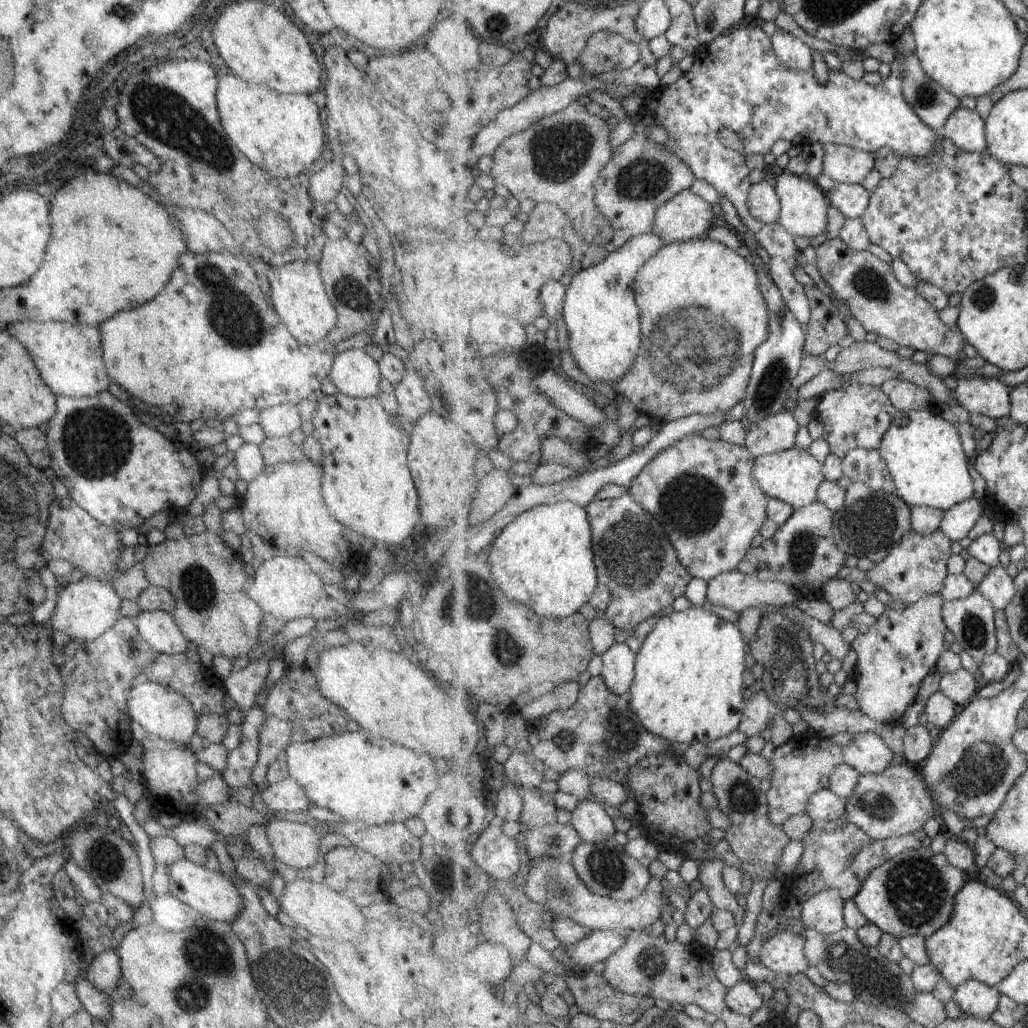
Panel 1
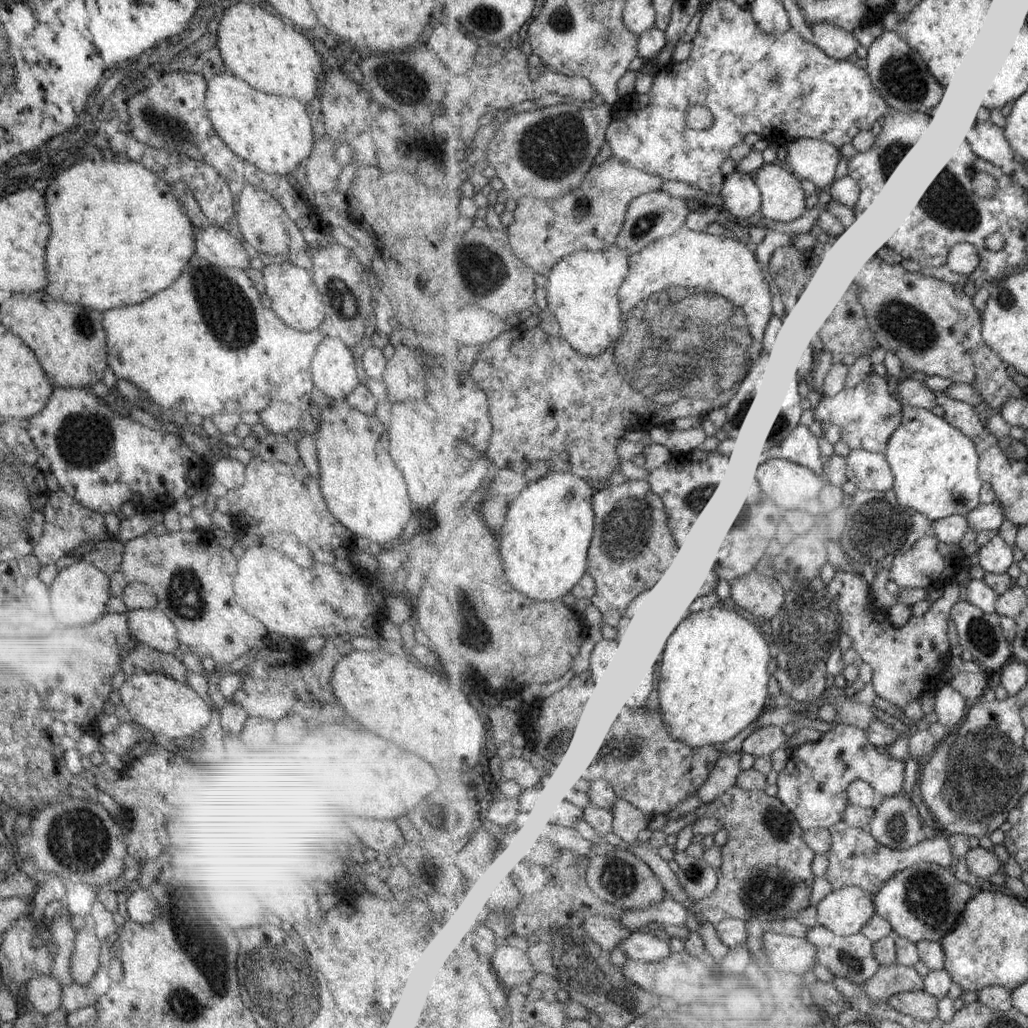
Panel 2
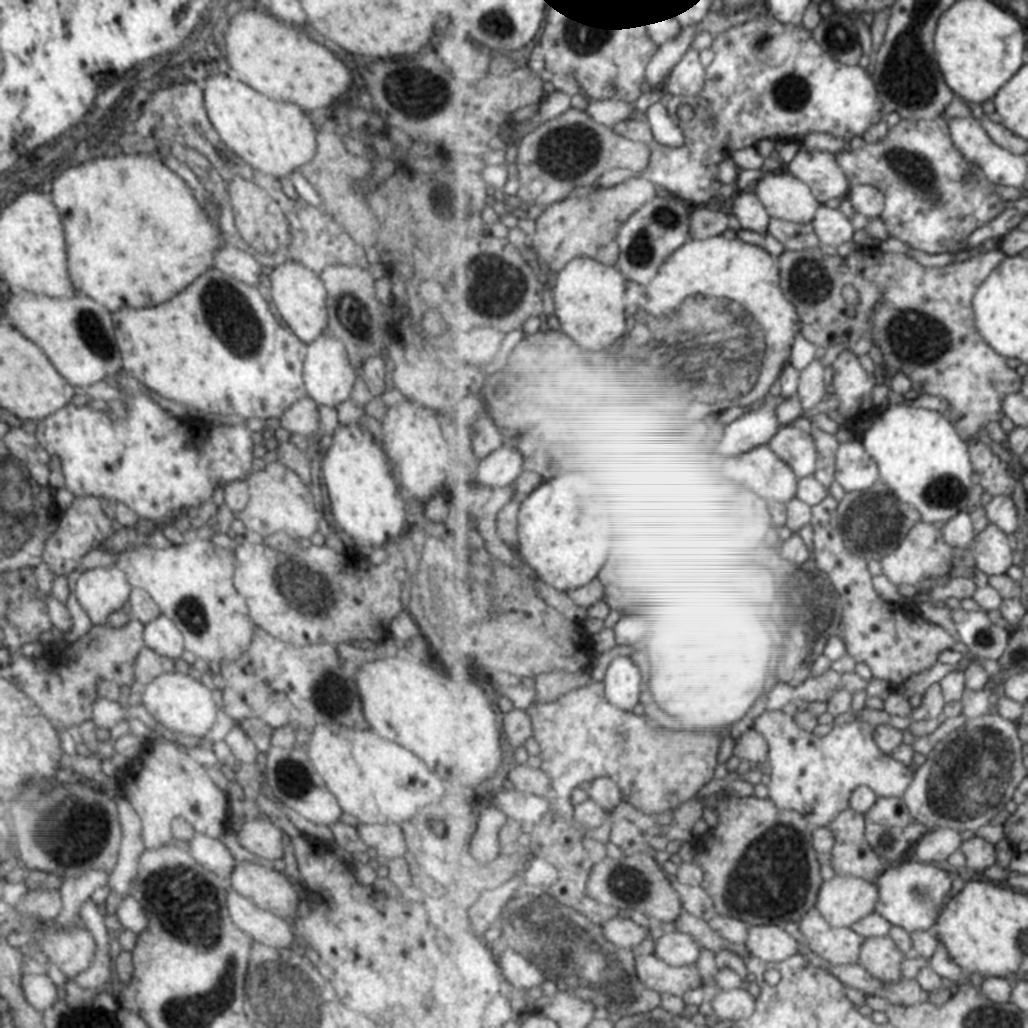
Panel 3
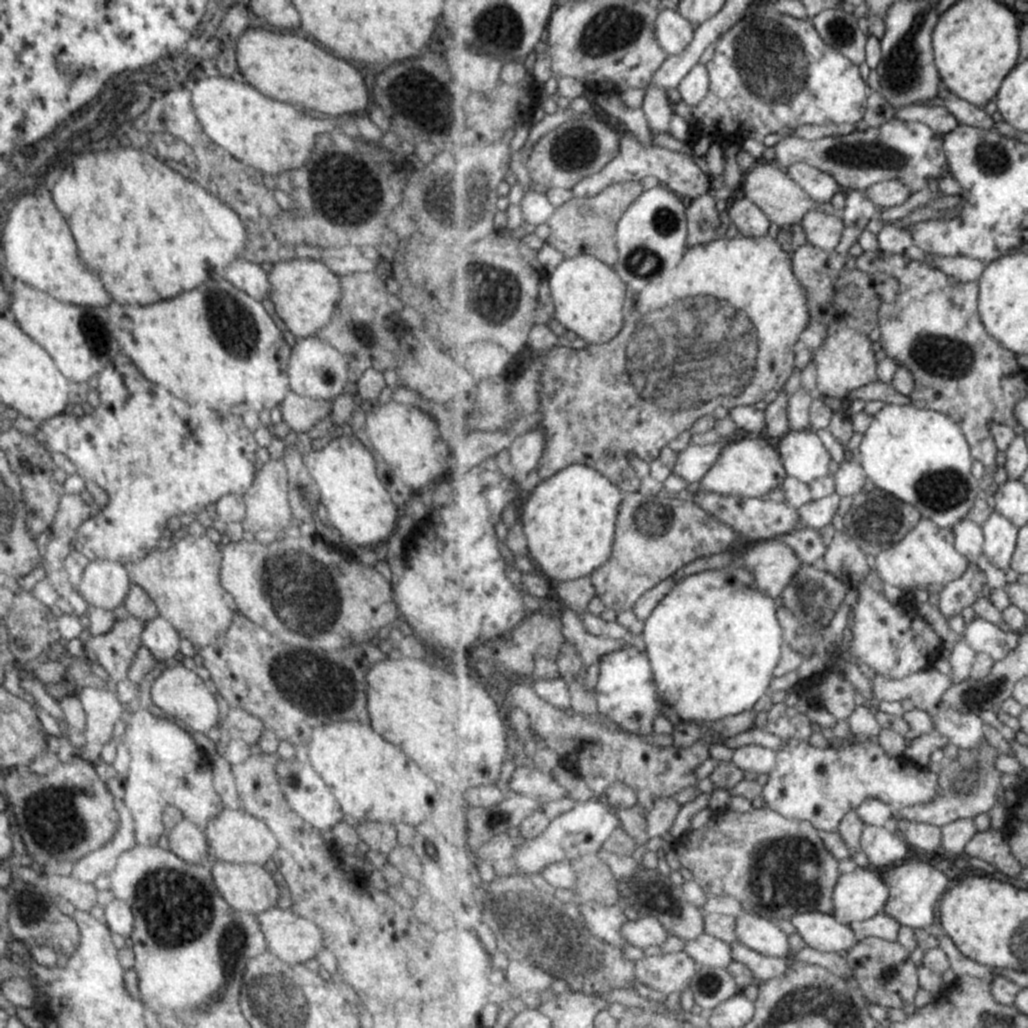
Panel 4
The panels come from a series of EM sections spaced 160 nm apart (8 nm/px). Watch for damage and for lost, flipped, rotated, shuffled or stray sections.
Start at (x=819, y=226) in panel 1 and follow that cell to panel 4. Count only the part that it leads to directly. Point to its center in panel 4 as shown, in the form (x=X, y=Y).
(x=786, y=203)

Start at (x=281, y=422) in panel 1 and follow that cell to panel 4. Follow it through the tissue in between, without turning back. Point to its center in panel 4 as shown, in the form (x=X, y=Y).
(x=300, y=414)

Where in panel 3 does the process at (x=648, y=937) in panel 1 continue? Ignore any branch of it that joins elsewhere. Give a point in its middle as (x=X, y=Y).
(x=658, y=976)

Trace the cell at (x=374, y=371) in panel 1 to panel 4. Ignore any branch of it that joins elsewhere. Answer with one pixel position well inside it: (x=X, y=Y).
(x=316, y=371)

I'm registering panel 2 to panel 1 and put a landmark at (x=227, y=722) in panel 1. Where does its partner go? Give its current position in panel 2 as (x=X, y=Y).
(x=219, y=717)

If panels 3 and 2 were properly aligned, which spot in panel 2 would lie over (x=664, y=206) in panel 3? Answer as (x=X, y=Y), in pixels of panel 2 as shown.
(x=652, y=199)

